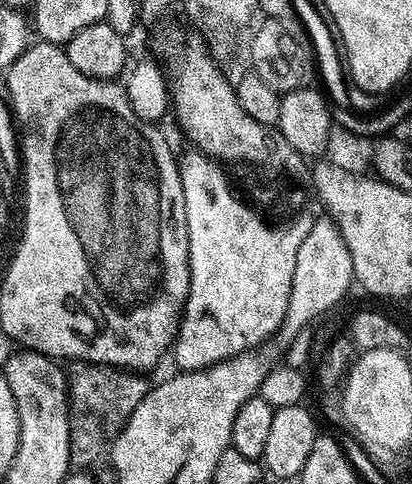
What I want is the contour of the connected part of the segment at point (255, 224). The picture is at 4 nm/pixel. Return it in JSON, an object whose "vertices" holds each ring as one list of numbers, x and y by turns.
{"vertices":[[189,152,190,154,181,155,180,158,180,169,182,172,182,187,184,188,184,212,186,213,186,223,188,224,188,248,190,249,190,291,188,292,188,296,186,297,186,309,179,321,178,324,178,337,174,339,172,343,172,358,174,354,174,362,179,371,185,372,188,370,203,370,204,368,208,368,209,366,216,365,217,362,223,362,224,360,228,360,229,358,235,358,237,354,247,353,255,348,261,347,263,344,261,342,266,342,275,337,277,335,278,329,282,326,282,321,284,320,284,312,288,312,288,296,292,292,292,272,296,272,296,252,300,252,300,244,304,244,304,236,308,236,308,232,310,231,312,222,311,219,306,219,302,217,306,216,298,216,293,220,287,221,290,222,287,226,282,226,279,230,273,230,270,226,265,226,263,219,259,217,257,213,241,197,237,198,236,195,230,191,231,183,228,181,228,174,225,169,220,168,219,163,215,162,212,158,207,158,205,154,201,152]]}

